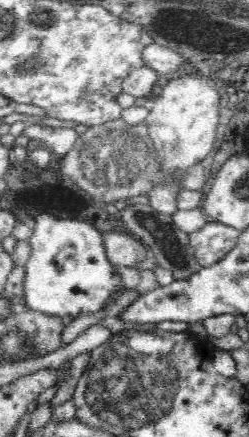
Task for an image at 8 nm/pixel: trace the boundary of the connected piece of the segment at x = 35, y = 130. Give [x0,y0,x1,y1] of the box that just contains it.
[23,123,78,158]

